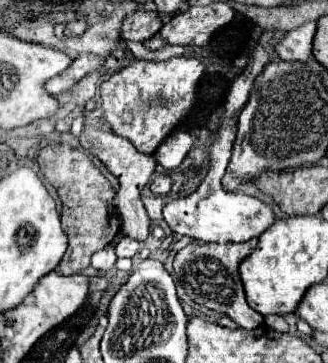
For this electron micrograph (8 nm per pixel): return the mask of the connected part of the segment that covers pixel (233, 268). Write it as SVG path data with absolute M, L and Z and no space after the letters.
M251 238L249 242L225 242L225 244L207 244L207 242L191 242L189 246L185 246L183 250L177 252L173 268L175 268L175 276L177 280L181 280L187 296L201 304L207 306L211 310L223 312L227 316L231 316L239 326L253 330L257 326L263 324L263 316L255 310L249 308L249 304L245 302L245 292L243 292L243 284L239 278L239 262L249 256L257 246L257 238Z

